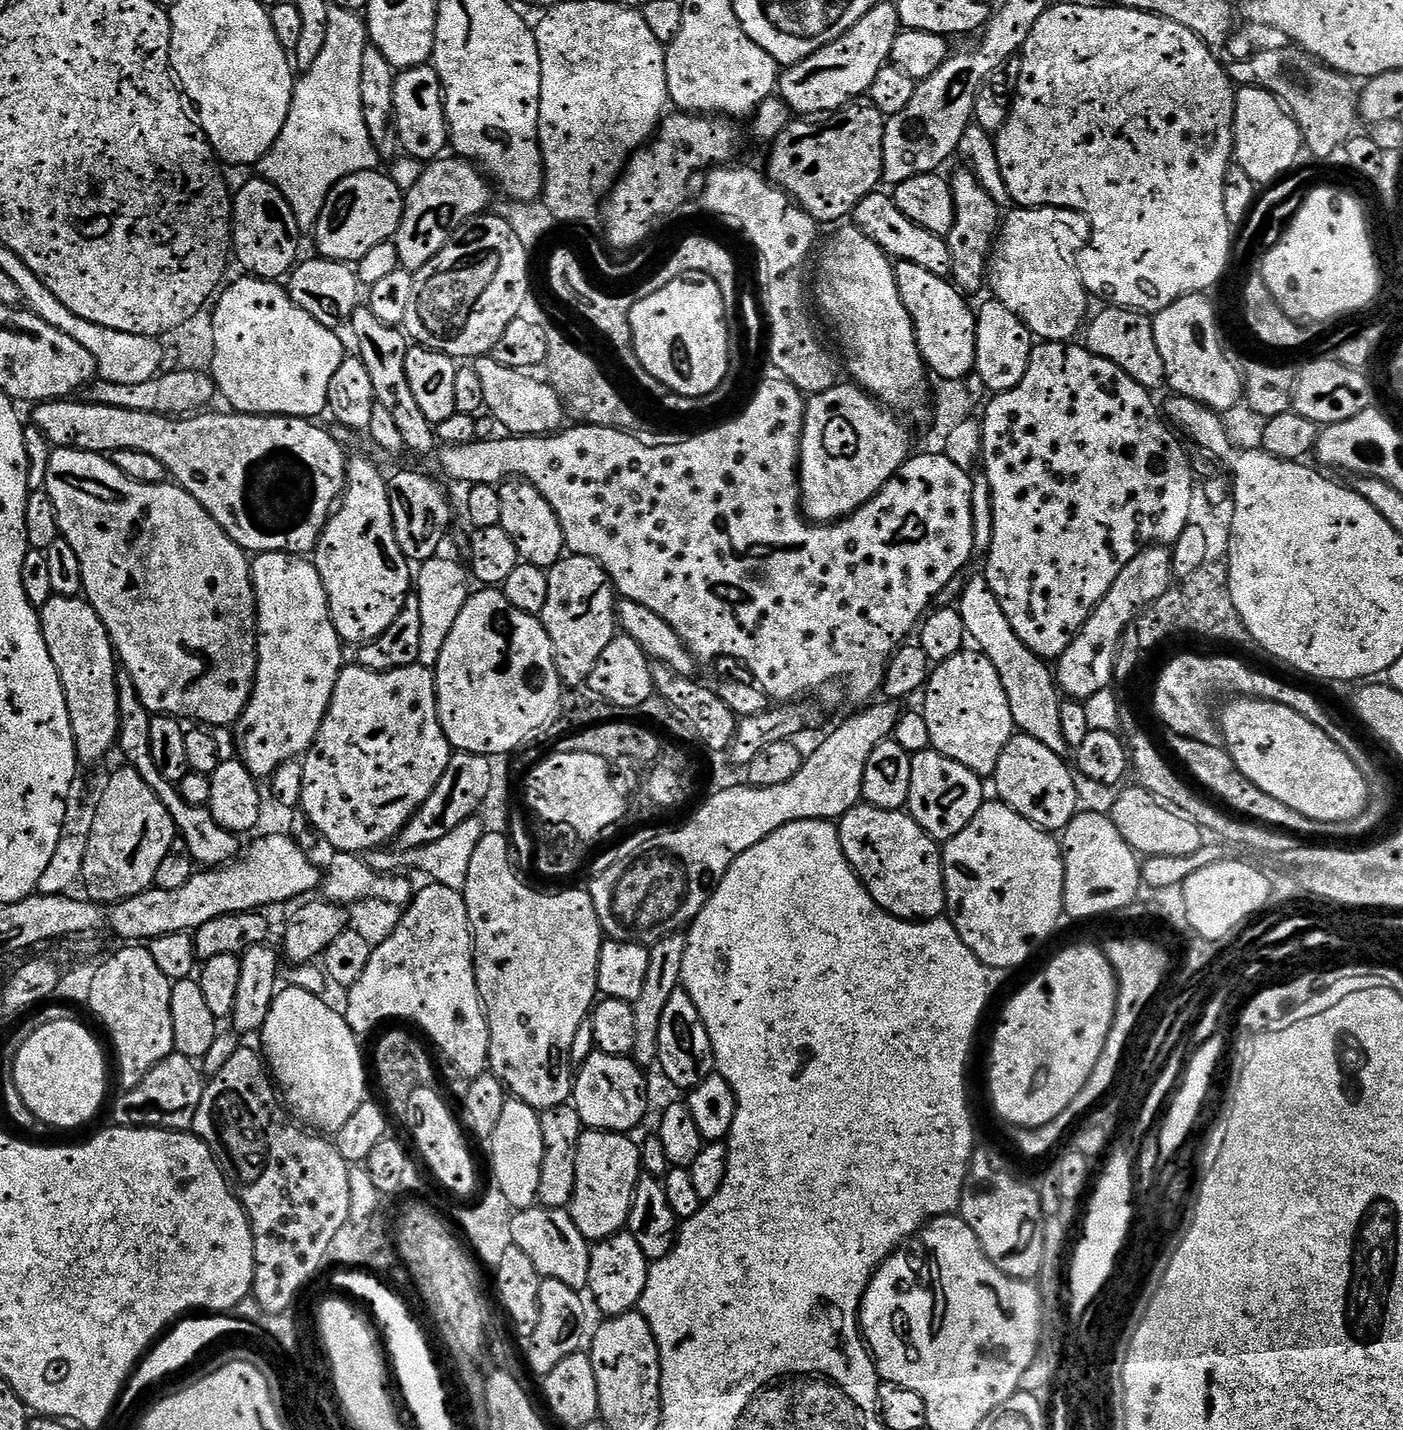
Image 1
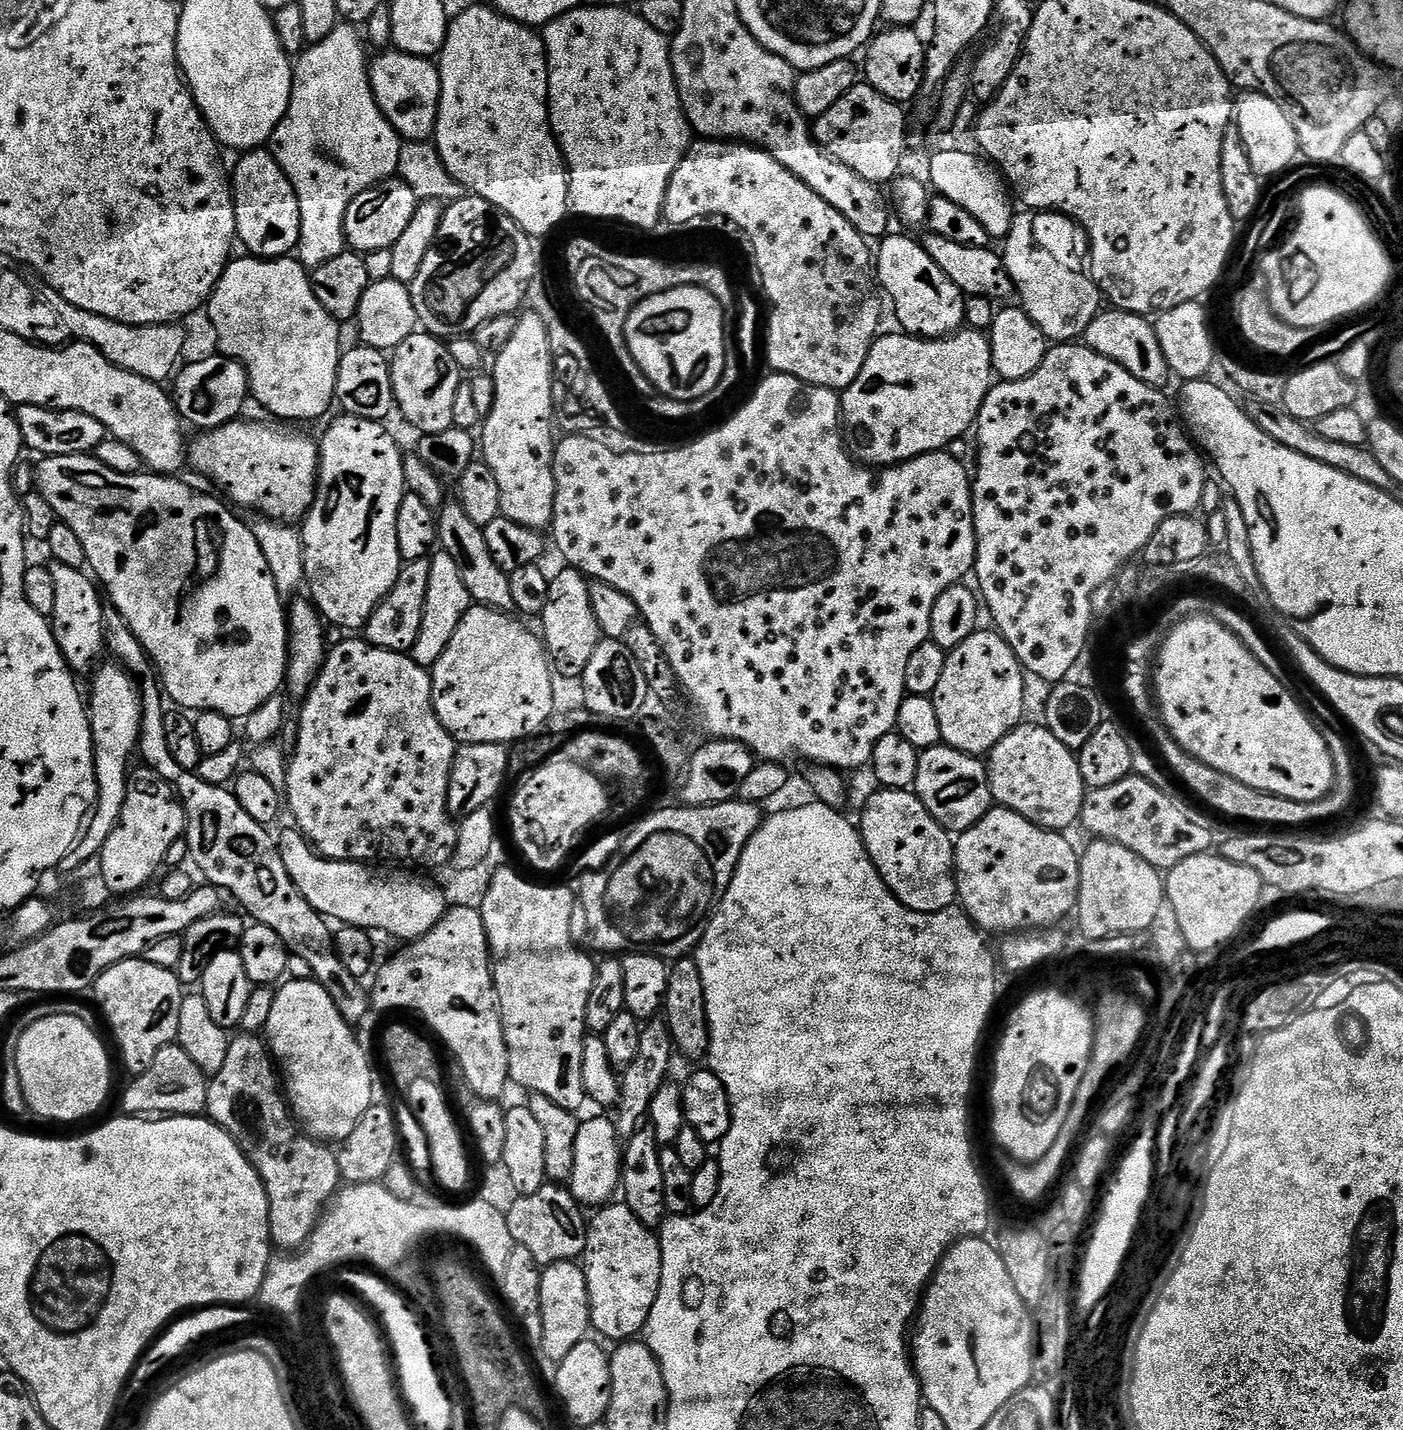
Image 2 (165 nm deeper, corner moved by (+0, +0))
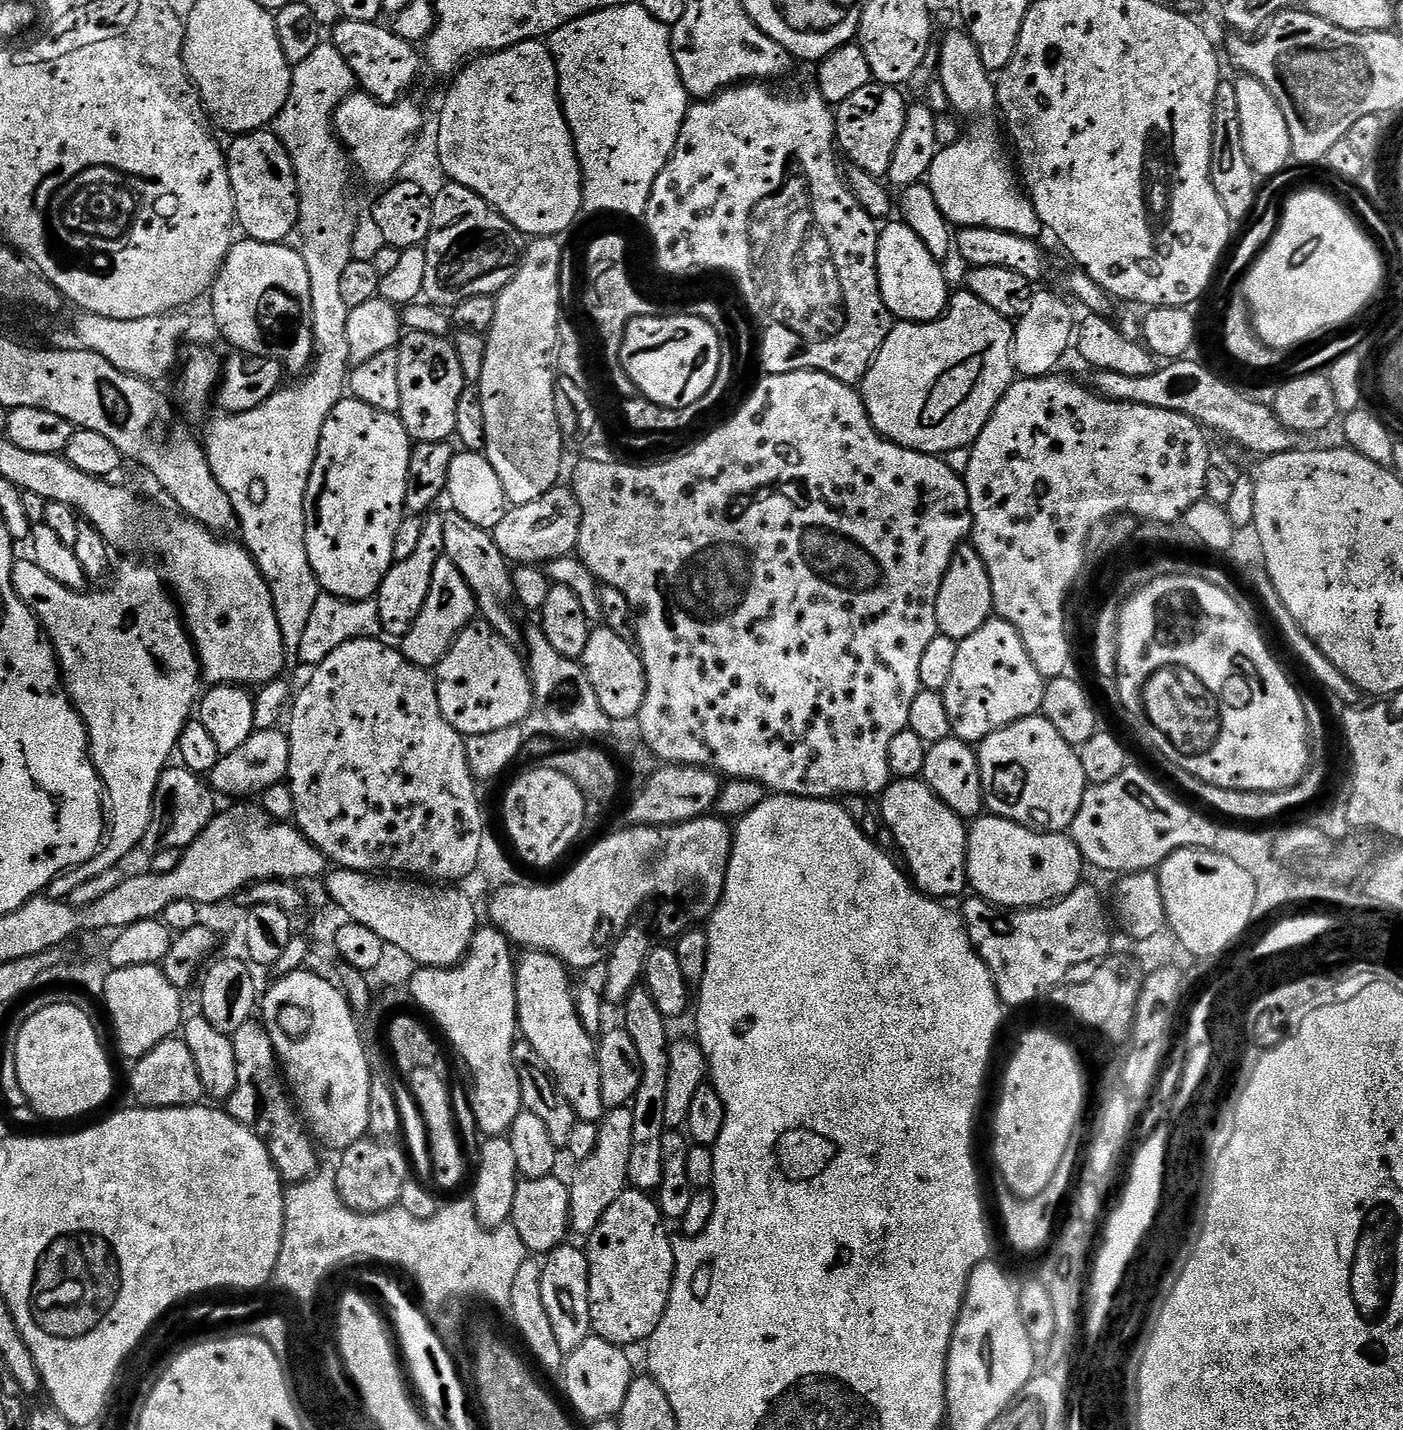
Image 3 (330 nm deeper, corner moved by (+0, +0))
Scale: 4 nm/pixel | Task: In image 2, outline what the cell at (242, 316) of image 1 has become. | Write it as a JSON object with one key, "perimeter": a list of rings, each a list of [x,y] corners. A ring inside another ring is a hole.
{"perimeter":[[[291,255],[275,260],[244,259],[248,260],[233,259],[229,263],[208,298],[206,309],[217,331],[218,349],[244,367],[251,399],[257,400],[272,415],[269,417],[280,422],[316,420],[334,408],[336,379],[342,355],[341,325],[336,317],[328,313],[326,306],[318,302],[309,269],[299,259]]]}

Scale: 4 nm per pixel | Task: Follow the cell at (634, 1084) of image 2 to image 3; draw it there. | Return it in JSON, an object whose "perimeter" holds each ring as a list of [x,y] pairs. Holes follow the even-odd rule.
{"perimeter":[[[631,1107],[613,1108],[605,1111],[603,1120],[598,1124],[598,1142],[590,1155],[579,1161],[575,1165],[576,1173],[573,1174],[572,1180],[568,1184],[568,1193],[570,1194],[570,1214],[568,1223],[571,1231],[580,1235],[580,1238],[588,1237],[602,1222],[602,1214],[614,1206],[614,1202],[629,1187],[628,1171],[630,1170],[630,1146],[634,1146],[634,1114]]]}

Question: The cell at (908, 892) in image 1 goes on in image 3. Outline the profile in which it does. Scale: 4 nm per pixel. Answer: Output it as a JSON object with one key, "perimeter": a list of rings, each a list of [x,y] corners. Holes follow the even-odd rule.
{"perimeter":[[[920,778],[893,779],[884,789],[878,803],[880,816],[884,819],[885,826],[892,831],[892,836],[904,855],[903,863],[913,885],[924,895],[933,898],[963,897],[969,882],[968,828],[962,817],[954,814],[954,810],[950,810],[946,802],[938,799]]]}

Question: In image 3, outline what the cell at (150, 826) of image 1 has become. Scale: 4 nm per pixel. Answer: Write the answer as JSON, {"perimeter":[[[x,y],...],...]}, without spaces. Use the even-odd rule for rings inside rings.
{"perimeter":[[[169,766],[158,778],[158,786],[154,794],[152,821],[144,835],[143,847],[148,850],[162,848],[186,849],[206,830],[206,826],[218,811],[217,797],[209,781],[201,778],[183,766]],[[176,767],[176,768],[175,768]]]}

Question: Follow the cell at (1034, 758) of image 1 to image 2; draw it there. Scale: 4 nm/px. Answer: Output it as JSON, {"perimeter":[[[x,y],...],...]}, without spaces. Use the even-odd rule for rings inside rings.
{"perimeter":[[[1021,723],[987,753],[986,767],[992,799],[1032,824],[1049,830],[1068,830],[1079,821],[1086,789],[1078,770],[1077,753],[1039,724]]]}

